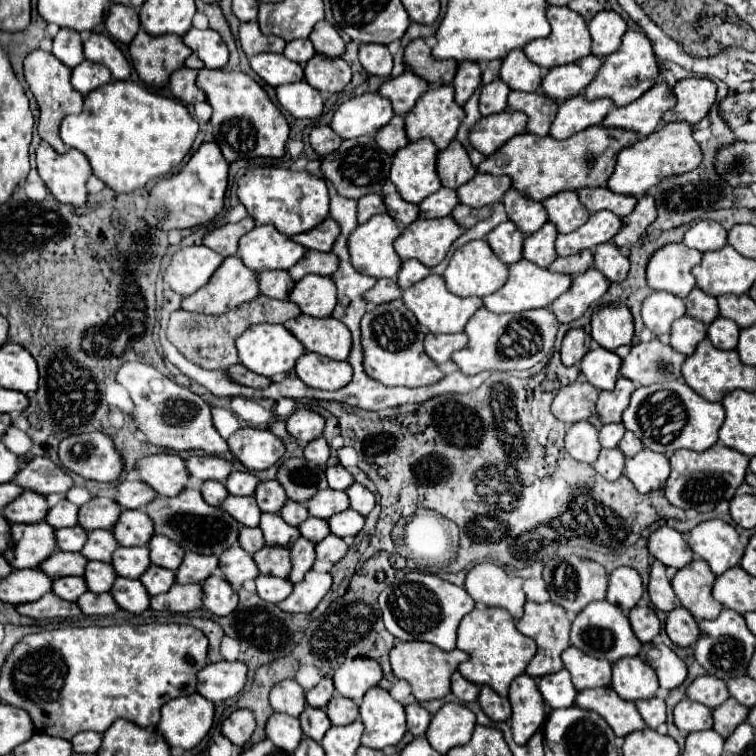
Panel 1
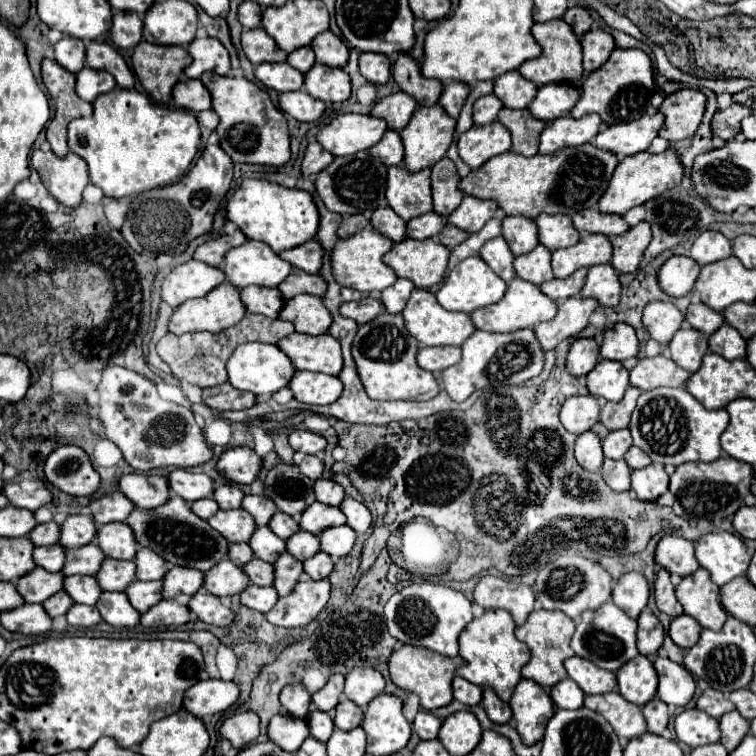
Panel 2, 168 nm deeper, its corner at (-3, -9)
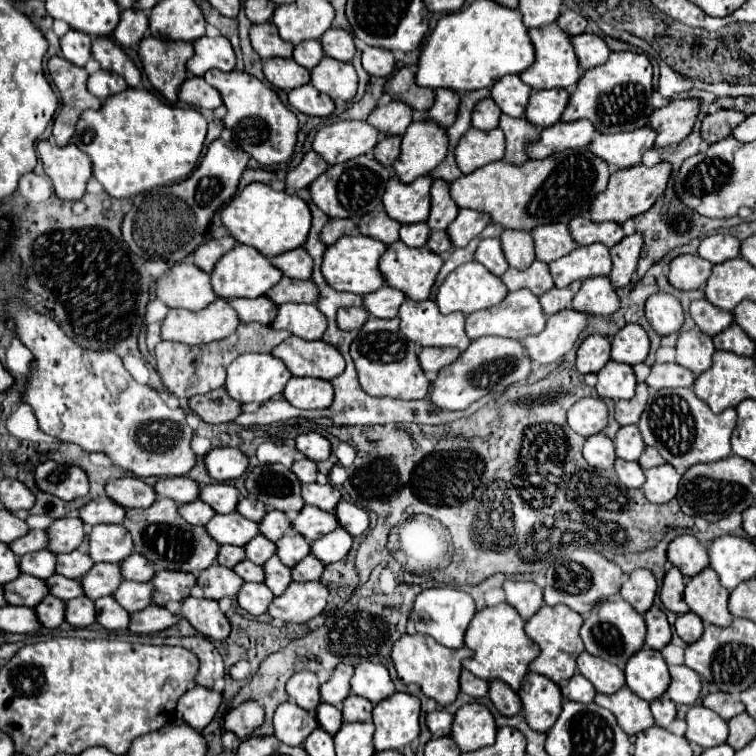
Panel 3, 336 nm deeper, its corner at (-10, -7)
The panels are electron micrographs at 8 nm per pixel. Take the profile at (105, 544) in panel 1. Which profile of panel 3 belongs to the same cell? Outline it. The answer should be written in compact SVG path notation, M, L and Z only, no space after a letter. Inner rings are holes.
M76 549L66 555L58 555L56 573L70 577L70 579L82 579L90 569L94 567L94 561L84 549Z

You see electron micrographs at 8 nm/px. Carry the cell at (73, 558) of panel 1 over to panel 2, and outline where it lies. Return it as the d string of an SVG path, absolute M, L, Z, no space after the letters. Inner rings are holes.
M41 567L33 569L31 573L23 575L17 581L17 591L23 595L25 603L43 603L51 595L63 589L63 573L49 573Z

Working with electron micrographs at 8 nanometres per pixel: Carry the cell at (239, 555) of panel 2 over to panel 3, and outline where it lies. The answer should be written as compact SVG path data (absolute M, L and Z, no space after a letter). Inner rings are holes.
M224 545L224 547L220 549L220 553L218 553L218 563L222 563L222 565L226 565L226 567L232 569L236 563L244 561L244 557L246 557L246 549L244 549L244 547Z

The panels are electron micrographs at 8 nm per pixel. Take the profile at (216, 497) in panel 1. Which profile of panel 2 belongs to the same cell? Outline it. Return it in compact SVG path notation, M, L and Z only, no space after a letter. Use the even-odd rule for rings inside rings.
M199 499L191 503L191 511L195 511L195 515L199 515L201 519L209 519L211 515L215 515L219 509L219 505L213 499Z

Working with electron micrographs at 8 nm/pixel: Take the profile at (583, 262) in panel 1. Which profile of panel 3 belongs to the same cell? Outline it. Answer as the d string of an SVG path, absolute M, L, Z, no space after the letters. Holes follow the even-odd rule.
M574 281L572 285L564 287L564 289L554 287L554 289L550 289L548 293L544 293L544 295L540 297L540 303L542 303L544 313L546 313L546 315L554 315L554 313L558 313L558 311L570 307L572 297L578 293L580 285L582 285L582 281Z

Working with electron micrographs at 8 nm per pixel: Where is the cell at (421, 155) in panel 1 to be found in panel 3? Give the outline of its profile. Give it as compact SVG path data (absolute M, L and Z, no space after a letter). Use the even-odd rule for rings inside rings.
M432 175L418 177L412 183L402 183L398 177L390 177L382 197L386 213L400 223L426 221L430 213L430 187Z

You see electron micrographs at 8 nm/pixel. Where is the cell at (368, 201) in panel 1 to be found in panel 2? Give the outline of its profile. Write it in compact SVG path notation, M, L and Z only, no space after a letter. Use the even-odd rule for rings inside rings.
M349 215L349 217L343 217L341 225L339 225L339 231L337 231L337 237L339 239L347 239L351 235L355 235L357 231L369 227L369 219L365 219L363 215Z

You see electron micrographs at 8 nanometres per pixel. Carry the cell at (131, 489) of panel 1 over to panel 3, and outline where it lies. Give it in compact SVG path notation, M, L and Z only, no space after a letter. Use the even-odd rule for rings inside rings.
M106 495L88 501L80 509L80 519L84 521L87 534L98 523L122 523L124 517L126 517L126 507L118 505L116 501L112 501Z

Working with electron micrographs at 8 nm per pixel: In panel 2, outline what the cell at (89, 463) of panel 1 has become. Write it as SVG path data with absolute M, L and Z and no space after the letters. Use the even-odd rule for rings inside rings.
M61 445L57 447L45 461L45 481L57 487L59 491L73 495L73 497L87 497L99 489L99 473L93 469L87 453L75 445Z

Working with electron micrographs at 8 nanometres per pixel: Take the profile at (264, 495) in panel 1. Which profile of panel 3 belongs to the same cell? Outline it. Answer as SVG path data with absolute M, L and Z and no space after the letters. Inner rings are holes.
M244 497L244 499L240 499L236 511L242 513L246 519L260 523L260 521L264 519L264 515L266 515L268 509L266 509L266 505L264 505L262 501L256 501L256 499L248 499L248 497Z

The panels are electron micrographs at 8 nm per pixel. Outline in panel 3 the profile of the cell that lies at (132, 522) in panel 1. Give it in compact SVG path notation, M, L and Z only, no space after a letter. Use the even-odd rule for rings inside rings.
M94 525L88 535L88 553L94 563L120 563L132 553L132 539L124 525Z

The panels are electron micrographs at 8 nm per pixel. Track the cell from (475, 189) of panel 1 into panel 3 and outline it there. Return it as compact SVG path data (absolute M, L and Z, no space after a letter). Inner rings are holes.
M460 209L458 217L448 227L448 235L452 239L452 245L466 247L468 241L478 237L488 223L490 223L488 213L474 211L474 209Z

